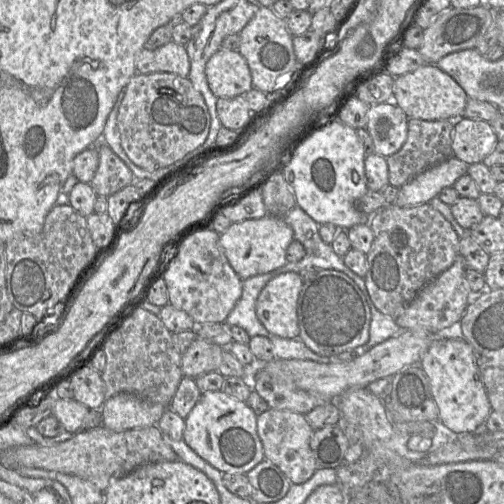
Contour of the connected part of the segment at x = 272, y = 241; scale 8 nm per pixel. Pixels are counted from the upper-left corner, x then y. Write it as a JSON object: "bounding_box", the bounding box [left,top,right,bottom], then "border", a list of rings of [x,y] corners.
{"bounding_box":[220,214,294,279],"border":[[[267,214],[260,219],[248,219],[232,223],[220,234],[220,244],[224,254],[236,274],[242,279],[274,271],[287,262],[286,252],[294,240],[293,229],[283,220]]]}

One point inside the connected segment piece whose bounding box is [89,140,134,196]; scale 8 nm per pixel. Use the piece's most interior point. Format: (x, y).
(112, 175)

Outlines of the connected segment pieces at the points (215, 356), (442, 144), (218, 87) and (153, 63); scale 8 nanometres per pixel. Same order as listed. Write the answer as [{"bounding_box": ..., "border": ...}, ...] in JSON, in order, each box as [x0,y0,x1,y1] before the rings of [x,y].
[{"bounding_box":[181,338,224,378],"border":[[[195,338],[181,356],[182,377],[196,378],[217,371],[224,348],[202,338]]]},{"bounding_box":[386,120,456,188],"border":[[[408,120],[408,135],[403,146],[386,157],[389,184],[400,188],[410,179],[453,156],[452,133],[456,120]]]},{"bounding_box":[205,49,252,98],"border":[[[219,49],[207,61],[205,75],[217,98],[234,98],[252,89],[249,66],[238,51]]]},{"bounding_box":[135,41,190,77],"border":[[[171,41],[157,49],[143,48],[137,54],[135,68],[140,74],[168,72],[187,77],[190,62],[185,46]]]}]

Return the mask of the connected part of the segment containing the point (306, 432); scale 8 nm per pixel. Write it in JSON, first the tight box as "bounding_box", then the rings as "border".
{"bounding_box":[257,408,317,485],"border":[[[268,408],[257,416],[257,434],[263,445],[264,458],[278,466],[291,485],[306,482],[317,469],[310,447],[313,431],[306,416],[294,411]]]}

